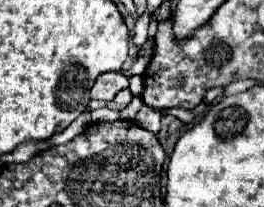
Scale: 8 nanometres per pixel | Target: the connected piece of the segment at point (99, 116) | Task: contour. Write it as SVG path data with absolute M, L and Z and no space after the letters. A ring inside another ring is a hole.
M103 107L90 112L92 121L96 122L115 122L119 120L119 110Z

